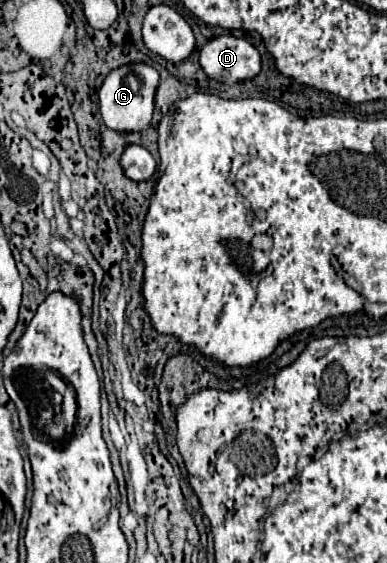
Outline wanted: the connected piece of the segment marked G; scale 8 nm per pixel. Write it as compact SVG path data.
M125 64L111 70L99 88L99 106L105 126L117 132L141 132L153 116L153 98L159 84L159 72L147 64Z

